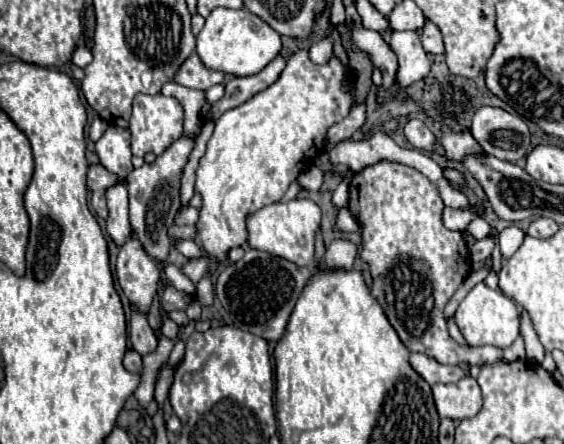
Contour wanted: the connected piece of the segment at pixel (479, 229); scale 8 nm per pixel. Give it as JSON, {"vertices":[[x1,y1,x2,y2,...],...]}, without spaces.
{"vertices":[[476,219,476,221,472,221,470,225,468,225,468,231,476,237,476,239,484,239,486,235,488,235,488,231,490,231,490,225,488,225,488,221,484,221,484,219]]}

